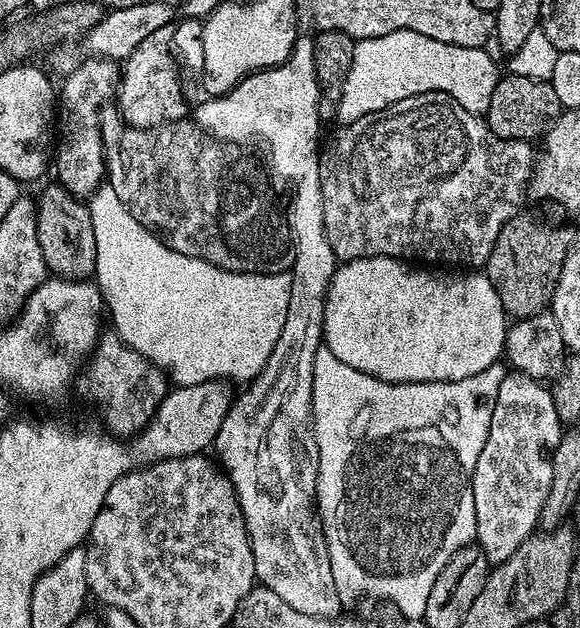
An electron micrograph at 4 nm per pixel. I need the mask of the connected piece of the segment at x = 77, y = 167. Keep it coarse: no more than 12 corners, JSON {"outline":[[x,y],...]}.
{"outline":[[86,57],[59,86],[56,181],[88,196],[105,173],[101,106],[119,66]]}

